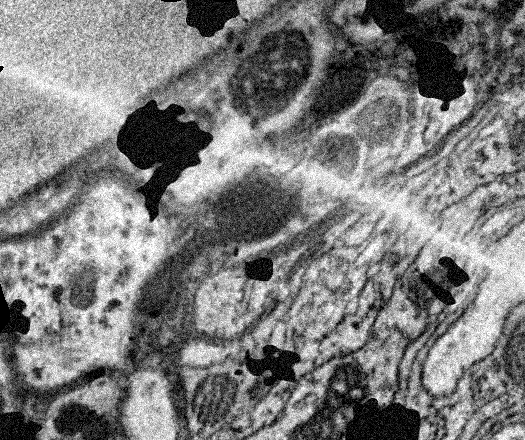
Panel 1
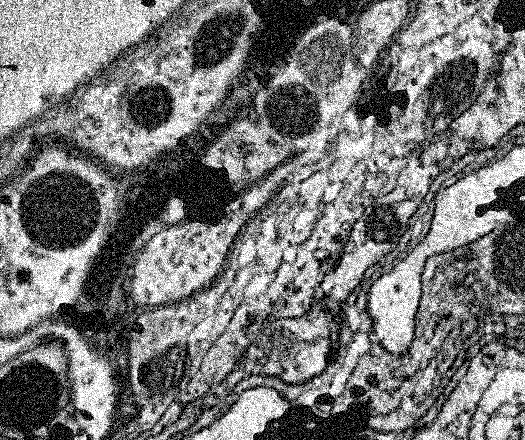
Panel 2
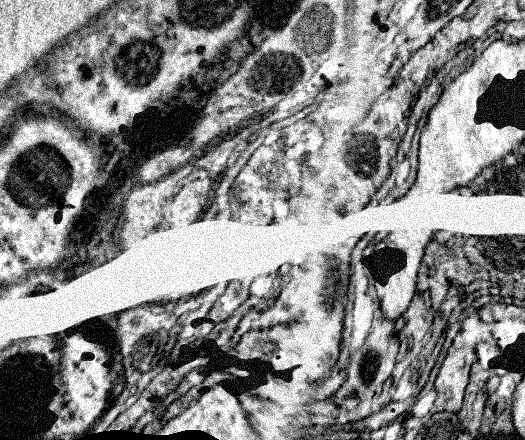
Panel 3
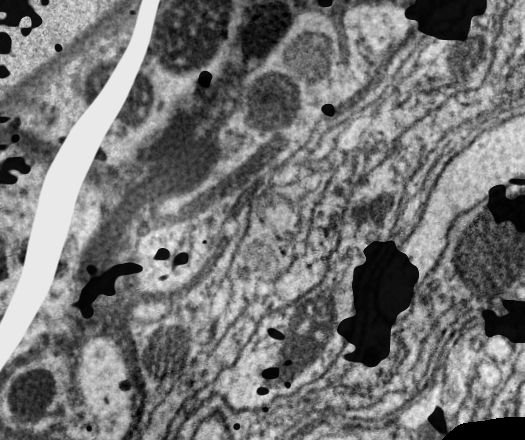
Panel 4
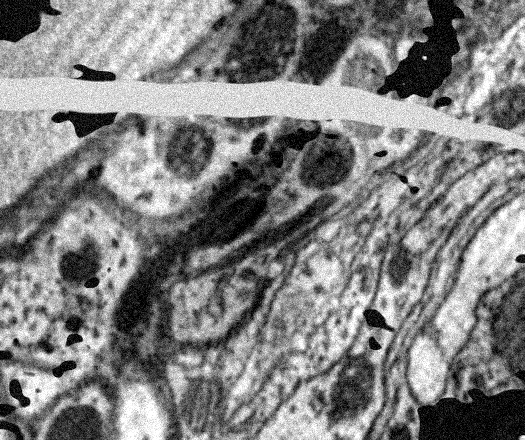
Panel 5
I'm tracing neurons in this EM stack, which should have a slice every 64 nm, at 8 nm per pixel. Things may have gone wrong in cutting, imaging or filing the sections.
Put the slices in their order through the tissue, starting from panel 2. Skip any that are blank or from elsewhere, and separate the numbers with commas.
2, 3, 5, 4, 1

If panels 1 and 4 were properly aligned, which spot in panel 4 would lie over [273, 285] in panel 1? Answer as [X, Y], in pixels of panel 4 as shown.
[214, 232]

